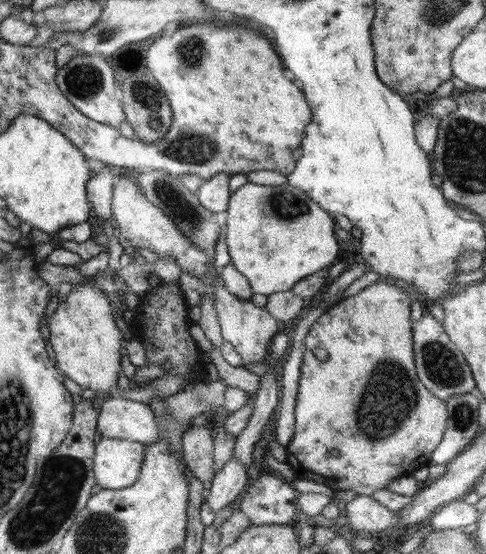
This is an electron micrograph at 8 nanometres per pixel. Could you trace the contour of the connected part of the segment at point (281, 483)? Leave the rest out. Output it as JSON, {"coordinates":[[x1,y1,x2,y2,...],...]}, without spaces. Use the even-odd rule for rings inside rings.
{"coordinates":[[262,472,259,479,255,480,253,485,246,487,245,492,238,499,237,510,243,511,250,520,250,525,261,526,266,524,287,525,291,520,300,517,296,503,298,491,290,482,280,478,273,472]]}

